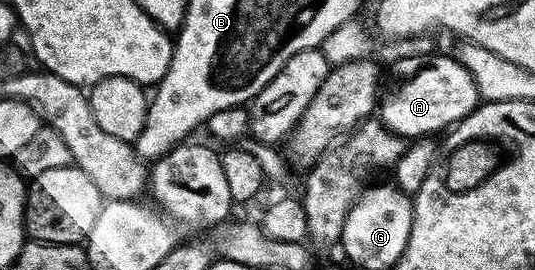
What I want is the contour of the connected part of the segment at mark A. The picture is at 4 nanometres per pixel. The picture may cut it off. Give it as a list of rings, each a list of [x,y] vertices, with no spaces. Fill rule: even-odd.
[[[413,56],[394,62],[395,73],[403,83],[389,92],[379,105],[379,120],[395,135],[418,139],[448,130],[475,110],[480,103],[476,82],[454,56]]]

